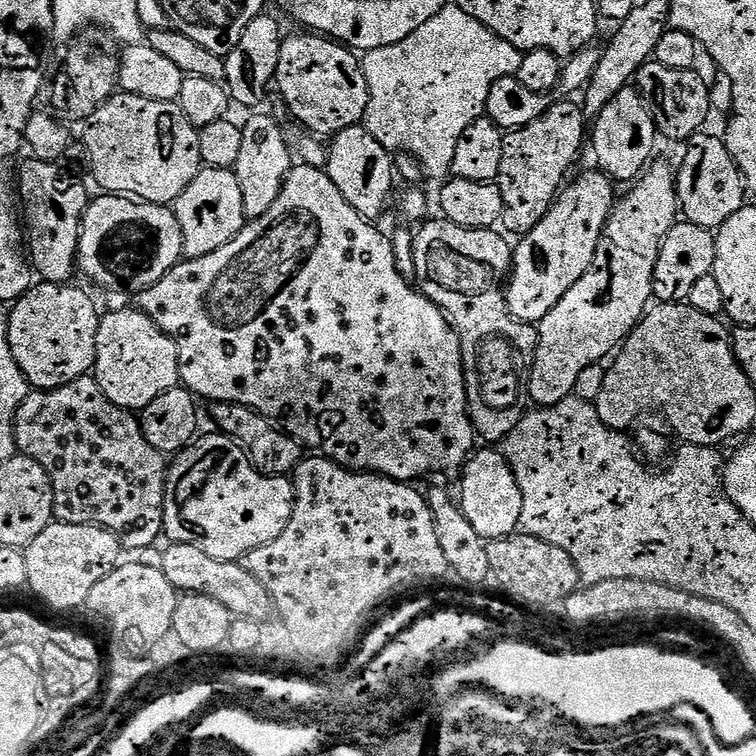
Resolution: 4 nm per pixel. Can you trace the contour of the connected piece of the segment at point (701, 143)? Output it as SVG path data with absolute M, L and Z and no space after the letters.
M697 135L687 145L689 148L684 156L684 165L678 168L676 192L687 223L718 230L734 214L738 214L738 210L745 208L746 181L727 143L723 139L715 140L704 135Z

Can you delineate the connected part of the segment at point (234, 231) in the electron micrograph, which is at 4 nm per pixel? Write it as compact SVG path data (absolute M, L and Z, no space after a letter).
M201 167L194 182L176 199L174 211L184 231L184 256L197 260L226 246L244 229L244 185L233 169Z

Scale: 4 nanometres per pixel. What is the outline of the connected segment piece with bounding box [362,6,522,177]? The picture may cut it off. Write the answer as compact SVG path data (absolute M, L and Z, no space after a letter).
M449 6L430 18L414 34L394 46L382 46L378 50L363 53L362 63L368 83L368 109L362 121L365 128L389 150L413 156L421 167L434 176L447 177L456 161L458 142L468 127L481 119L488 106L488 95L498 82L507 76L515 76L522 53L506 38L494 34L482 22L470 18L461 8Z

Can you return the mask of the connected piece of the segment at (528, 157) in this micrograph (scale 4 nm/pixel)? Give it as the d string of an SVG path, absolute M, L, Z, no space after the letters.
M553 103L542 118L530 122L530 126L515 129L507 137L504 145L504 170L503 179L508 179L508 188L503 189L504 207L506 209L507 223L512 223L520 231L520 234L533 232L542 222L542 218L552 208L552 202L556 199L565 183L564 175L572 168L572 163L576 160L576 155L580 152L580 147L586 144L586 120L585 109L576 104L556 104Z

